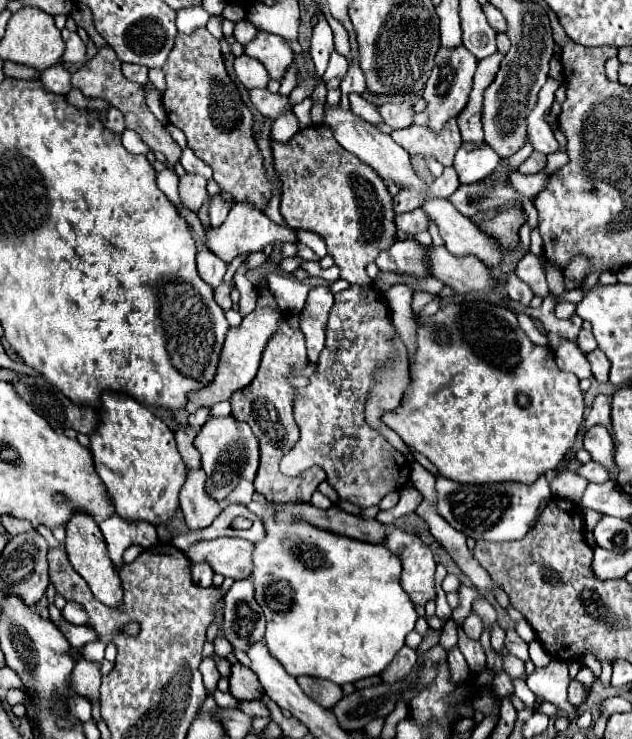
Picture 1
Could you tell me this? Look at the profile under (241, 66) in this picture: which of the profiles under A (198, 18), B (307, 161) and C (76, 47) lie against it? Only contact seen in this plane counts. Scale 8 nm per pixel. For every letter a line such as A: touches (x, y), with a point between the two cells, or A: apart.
A: apart
B: apart
C: apart

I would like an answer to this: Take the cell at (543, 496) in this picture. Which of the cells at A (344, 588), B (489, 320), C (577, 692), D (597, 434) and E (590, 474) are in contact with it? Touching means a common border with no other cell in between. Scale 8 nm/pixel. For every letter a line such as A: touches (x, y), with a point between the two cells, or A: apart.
A: apart
B: touches (489, 482)
C: apart
D: apart
E: apart

